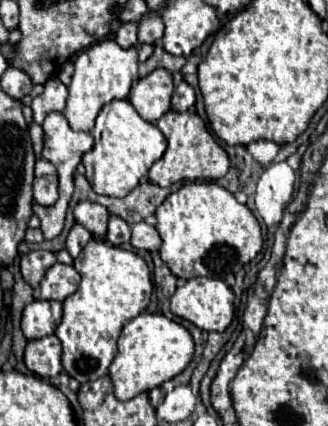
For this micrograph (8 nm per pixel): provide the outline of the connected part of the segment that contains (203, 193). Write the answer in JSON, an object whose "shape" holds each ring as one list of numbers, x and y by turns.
{"shape":[[190,182,184,184,180,190,172,192,156,210,156,220,156,230,162,238,160,258,174,276,184,280,196,276,216,276,218,280,226,280,226,276,240,272,262,248,260,224,250,212,250,208,240,204,226,188,212,182]]}

